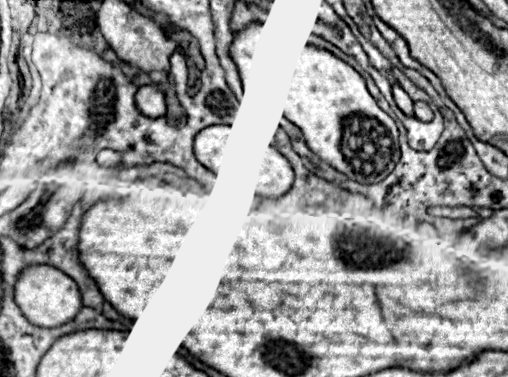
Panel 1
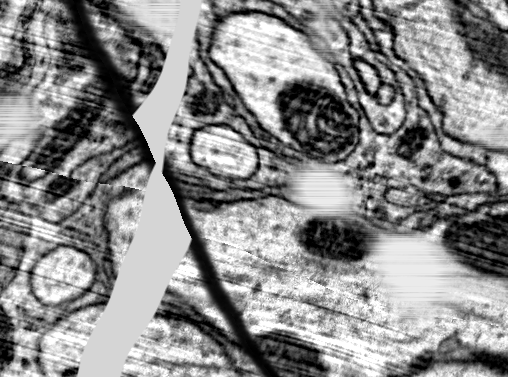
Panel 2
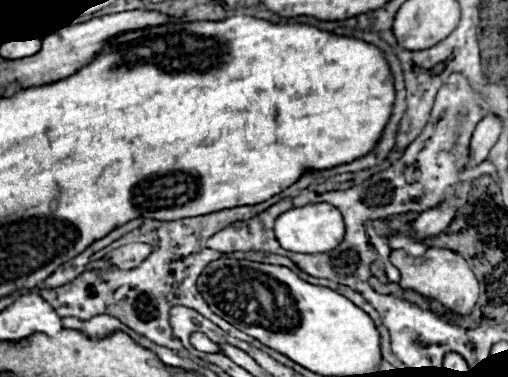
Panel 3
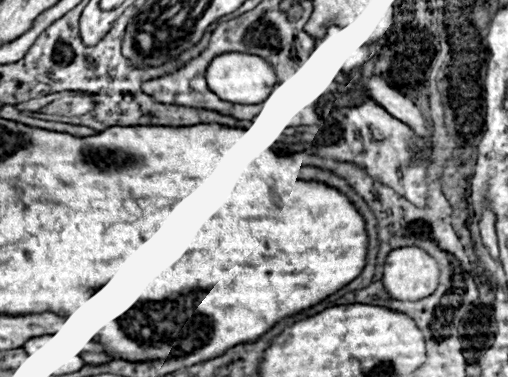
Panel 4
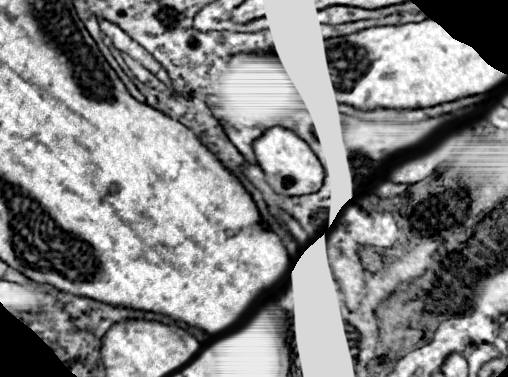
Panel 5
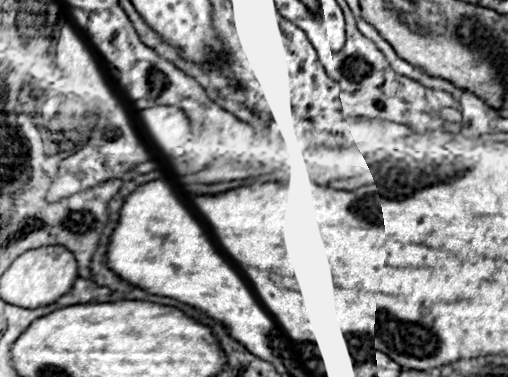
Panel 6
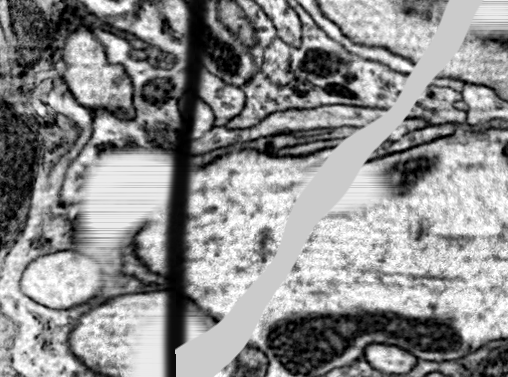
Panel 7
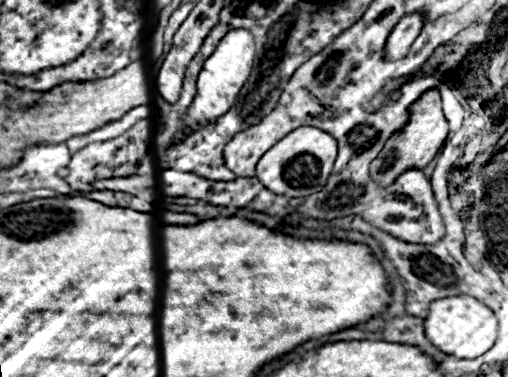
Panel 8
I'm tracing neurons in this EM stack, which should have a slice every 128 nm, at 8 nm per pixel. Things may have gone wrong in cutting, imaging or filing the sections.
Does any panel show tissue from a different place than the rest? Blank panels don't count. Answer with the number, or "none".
none

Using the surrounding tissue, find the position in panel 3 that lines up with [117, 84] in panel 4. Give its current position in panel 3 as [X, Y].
[192, 263]

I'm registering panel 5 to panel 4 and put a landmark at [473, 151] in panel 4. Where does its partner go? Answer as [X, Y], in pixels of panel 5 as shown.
[444, 320]

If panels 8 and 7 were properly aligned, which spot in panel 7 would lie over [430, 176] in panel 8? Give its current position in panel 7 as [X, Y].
[84, 130]

